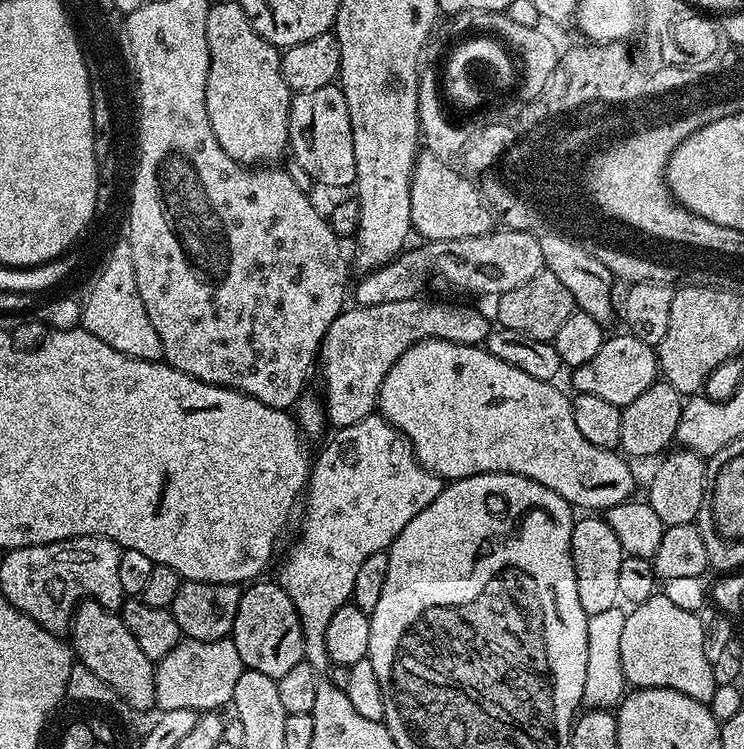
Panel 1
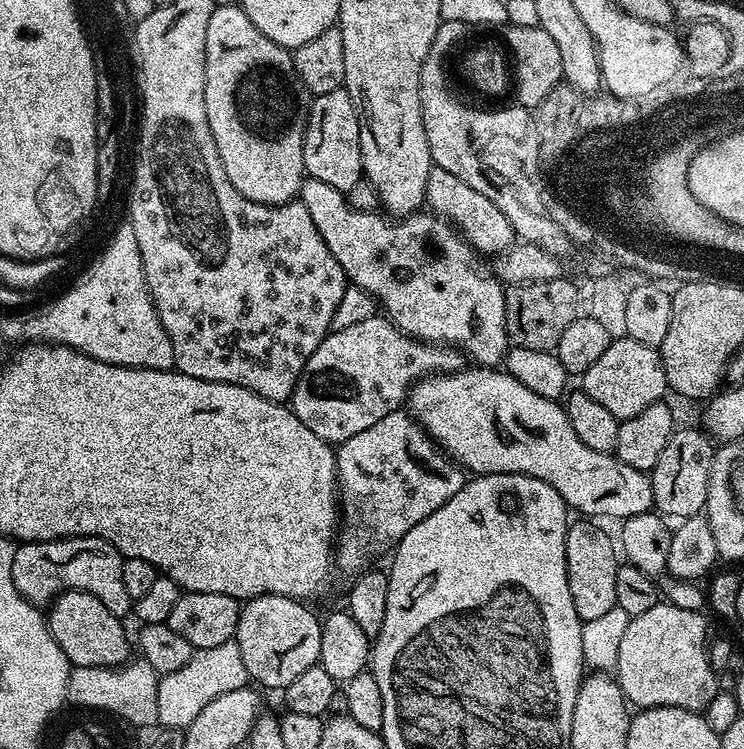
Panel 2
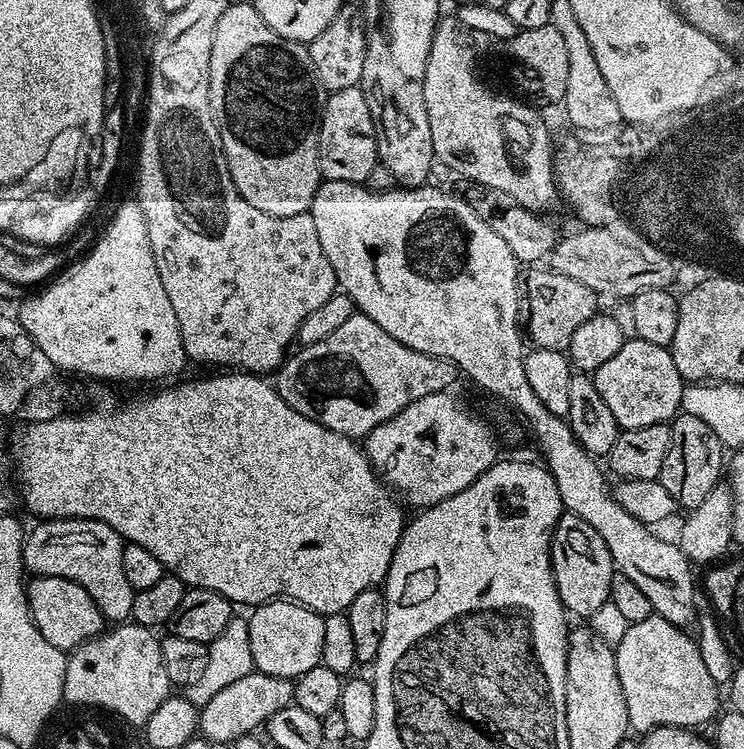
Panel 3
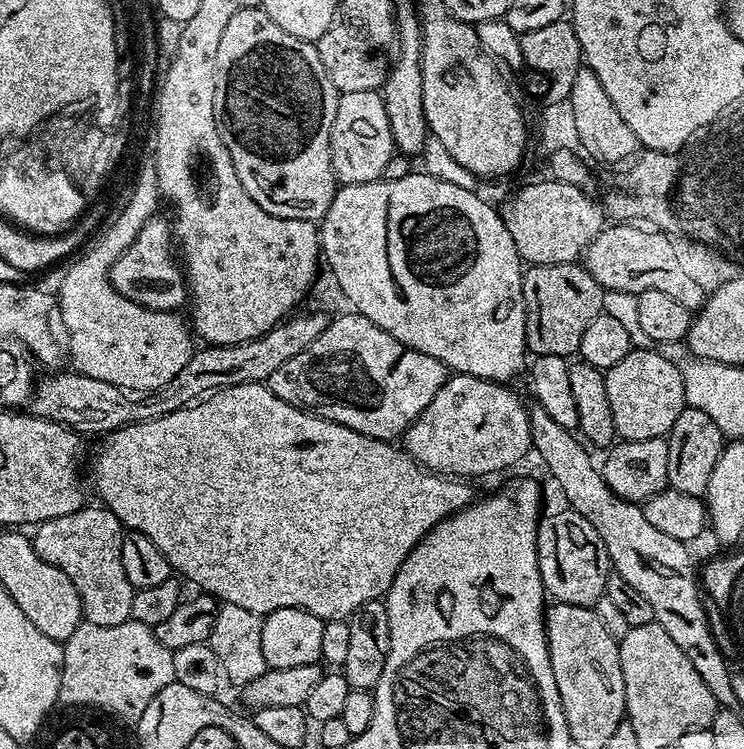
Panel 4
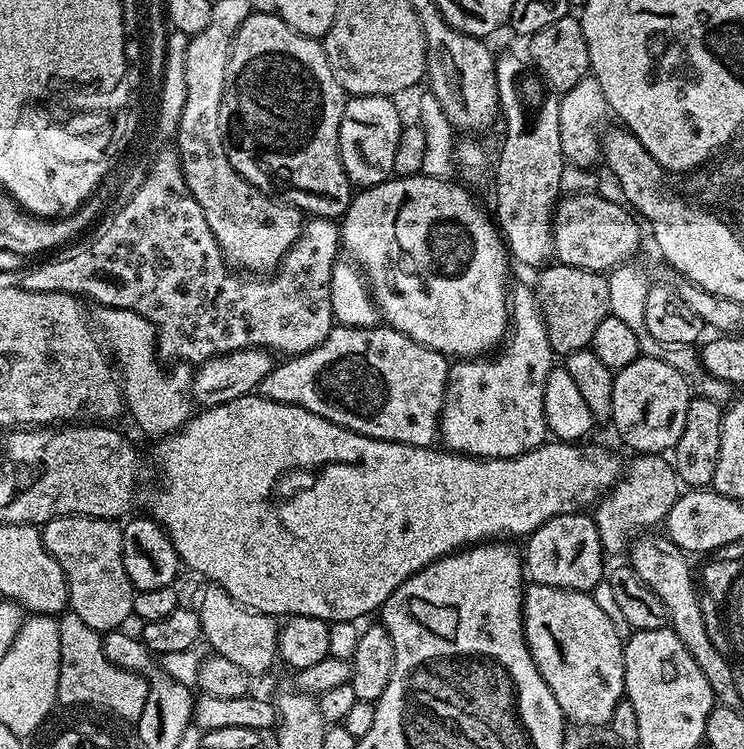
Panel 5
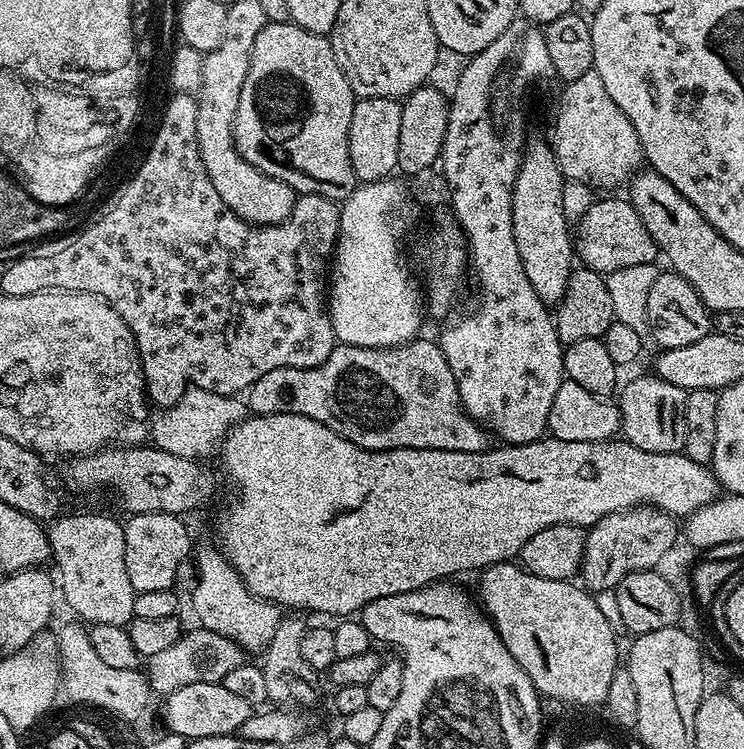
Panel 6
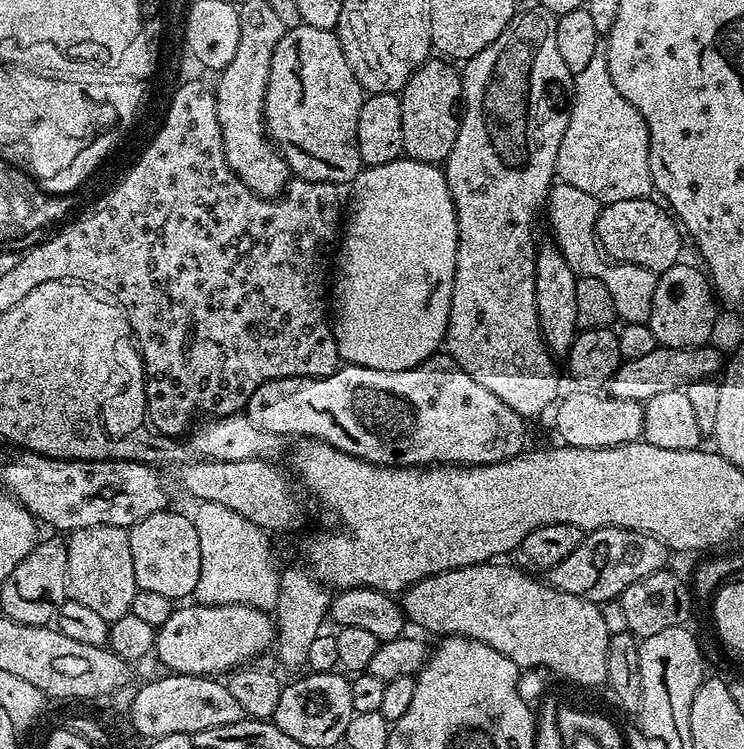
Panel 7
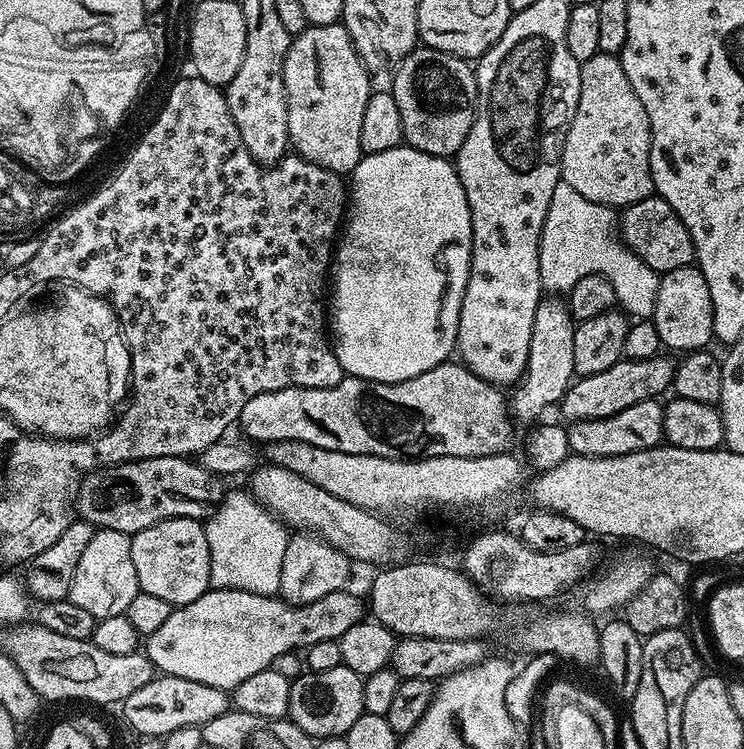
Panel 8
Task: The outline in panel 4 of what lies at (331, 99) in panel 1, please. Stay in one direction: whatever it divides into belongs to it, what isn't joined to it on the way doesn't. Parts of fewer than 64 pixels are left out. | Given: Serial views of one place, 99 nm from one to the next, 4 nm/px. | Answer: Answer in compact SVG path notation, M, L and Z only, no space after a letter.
M354 90L340 96L338 110L334 110L334 126L330 130L330 158L332 169L340 184L361 184L381 179L386 170L386 162L394 154L392 135L390 134L390 118L386 118L384 97L379 91Z

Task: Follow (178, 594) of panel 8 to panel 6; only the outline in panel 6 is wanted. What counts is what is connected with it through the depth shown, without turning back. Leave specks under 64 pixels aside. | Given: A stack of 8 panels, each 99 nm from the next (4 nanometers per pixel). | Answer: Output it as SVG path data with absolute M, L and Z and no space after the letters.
M169 512L132 514L123 521L126 542L126 574L130 574L130 586L138 592L166 590L175 585L176 575L193 555L192 536L180 516Z

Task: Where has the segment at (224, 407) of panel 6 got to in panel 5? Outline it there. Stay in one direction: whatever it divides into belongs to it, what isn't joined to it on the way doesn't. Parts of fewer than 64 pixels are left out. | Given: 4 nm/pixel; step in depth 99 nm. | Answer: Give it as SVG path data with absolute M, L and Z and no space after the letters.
M101 307L99 312L99 331L102 336L104 331L103 339L118 365L118 376L124 390L124 403L127 411L132 411L137 426L146 435L156 436L155 438L166 437L184 427L194 412L194 401L190 395L193 373L189 365L177 363L173 367L176 369L167 376L160 369L162 364L156 354L156 325L142 318L142 314L134 314L130 310Z

